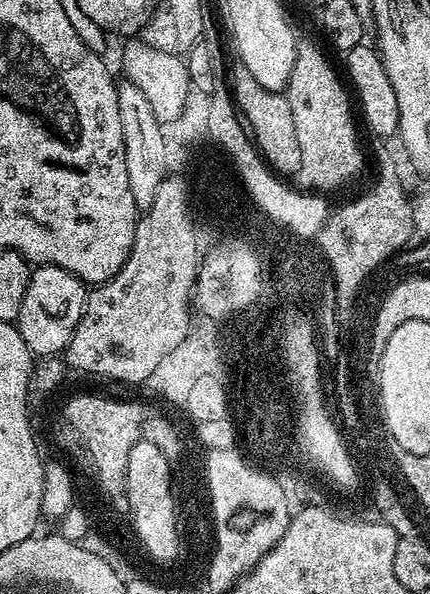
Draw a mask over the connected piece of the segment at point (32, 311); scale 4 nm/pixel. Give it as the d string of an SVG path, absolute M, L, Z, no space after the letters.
M58 266L32 267L27 296L23 296L23 308L19 308L16 320L19 336L34 356L60 355L69 346L71 336L83 316L86 283Z

